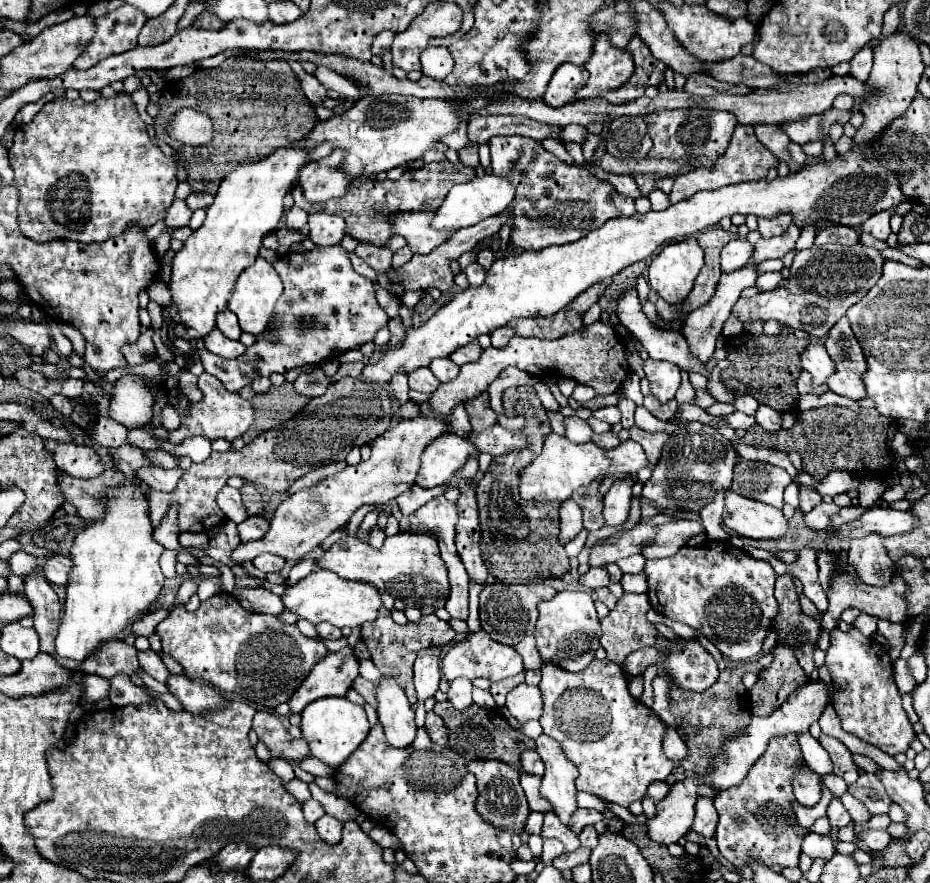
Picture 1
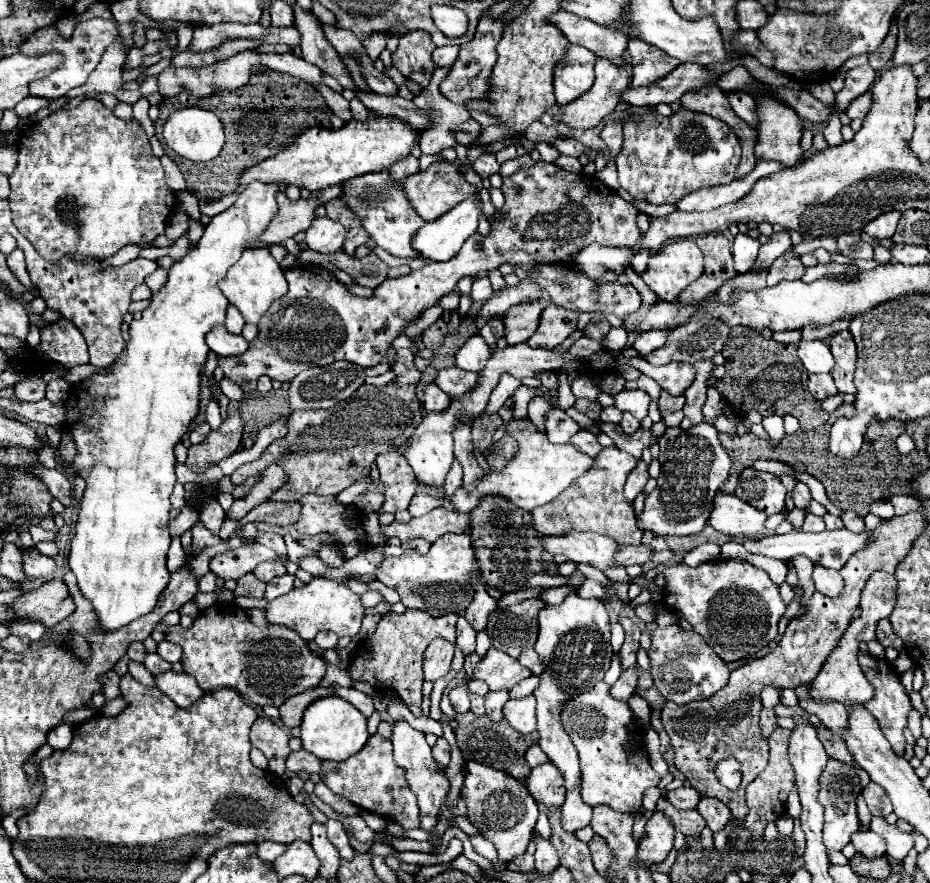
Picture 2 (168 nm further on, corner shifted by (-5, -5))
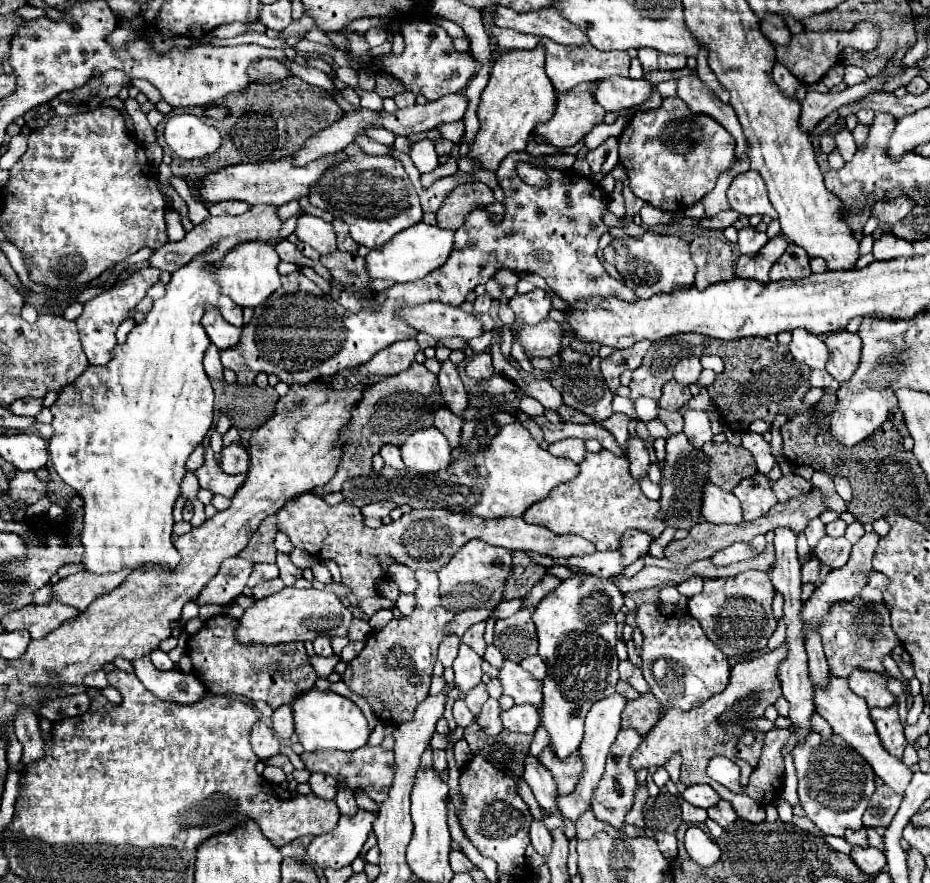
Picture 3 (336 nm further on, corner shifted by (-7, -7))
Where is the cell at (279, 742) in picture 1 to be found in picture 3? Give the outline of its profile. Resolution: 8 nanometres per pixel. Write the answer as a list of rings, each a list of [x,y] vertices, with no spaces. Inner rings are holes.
[[[259,720],[251,730],[251,746],[253,746],[253,752],[261,760],[267,760],[267,758],[273,758],[279,754],[281,742],[279,742],[279,738],[275,738],[275,732],[265,722]]]

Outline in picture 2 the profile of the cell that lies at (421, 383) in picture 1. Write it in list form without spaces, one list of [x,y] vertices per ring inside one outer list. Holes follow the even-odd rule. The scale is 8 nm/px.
[[[429,384],[423,396],[423,410],[427,414],[439,414],[445,412],[445,408],[449,408],[449,396],[441,392],[441,388],[437,388],[435,384]]]

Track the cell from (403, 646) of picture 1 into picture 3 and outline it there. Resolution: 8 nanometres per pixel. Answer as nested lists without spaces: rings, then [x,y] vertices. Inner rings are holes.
[[[415,570],[419,584],[415,591],[417,604],[411,616],[393,618],[379,632],[371,632],[365,640],[365,648],[357,654],[343,674],[343,682],[359,696],[363,696],[377,718],[387,722],[411,722],[415,716],[415,706],[427,698],[433,664],[437,660],[439,642],[451,634],[449,624],[453,622],[453,612],[445,610],[439,598],[439,578],[433,570]]]

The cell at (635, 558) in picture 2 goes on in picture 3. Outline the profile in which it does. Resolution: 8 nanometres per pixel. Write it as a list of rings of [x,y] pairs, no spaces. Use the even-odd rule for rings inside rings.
[[[607,550],[607,552],[595,552],[589,556],[579,558],[567,558],[567,566],[573,572],[589,572],[597,578],[609,578],[623,574],[623,554],[619,550]]]

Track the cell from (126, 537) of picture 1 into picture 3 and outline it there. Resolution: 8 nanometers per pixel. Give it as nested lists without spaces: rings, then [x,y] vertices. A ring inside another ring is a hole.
[[[203,256],[191,260],[187,266],[179,268],[173,276],[171,282],[165,286],[165,296],[153,302],[153,308],[145,314],[145,320],[141,324],[137,324],[129,336],[125,346],[117,344],[113,354],[111,354],[111,362],[105,366],[89,366],[73,384],[65,386],[57,398],[57,402],[51,406],[51,414],[53,414],[53,422],[51,426],[55,428],[55,436],[49,440],[49,456],[51,456],[51,464],[57,470],[57,474],[75,490],[83,496],[85,500],[85,528],[81,534],[81,544],[85,548],[83,552],[83,560],[81,566],[85,568],[85,572],[93,572],[93,574],[109,574],[109,572],[119,572],[119,570],[137,570],[143,566],[157,566],[161,570],[173,570],[179,562],[179,552],[175,550],[173,542],[171,542],[171,534],[173,534],[173,504],[179,496],[179,482],[185,476],[185,460],[189,458],[189,454],[195,450],[195,446],[205,438],[207,430],[213,424],[213,388],[211,382],[203,370],[203,356],[205,350],[209,348],[211,340],[207,338],[201,318],[207,310],[207,306],[211,308],[219,308],[219,298],[221,298],[221,290],[217,284],[217,266],[207,262]]]

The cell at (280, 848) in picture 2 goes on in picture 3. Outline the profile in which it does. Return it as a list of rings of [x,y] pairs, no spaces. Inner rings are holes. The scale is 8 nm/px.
[[[301,836],[301,838],[297,838],[297,840],[293,840],[293,842],[285,844],[285,846],[281,846],[279,848],[281,856],[283,858],[301,858],[303,852],[305,852],[305,848],[307,848],[307,844],[311,842],[311,838],[313,836]]]

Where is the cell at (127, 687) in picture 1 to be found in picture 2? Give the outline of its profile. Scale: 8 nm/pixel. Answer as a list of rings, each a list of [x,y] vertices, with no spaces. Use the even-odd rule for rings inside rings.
[[[113,670],[101,676],[101,686],[103,686],[103,694],[107,700],[113,700],[119,696],[119,676]]]

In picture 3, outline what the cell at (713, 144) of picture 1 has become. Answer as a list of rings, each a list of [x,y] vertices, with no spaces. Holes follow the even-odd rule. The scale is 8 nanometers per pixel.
[[[665,98],[661,108],[635,112],[629,126],[619,136],[619,160],[629,176],[629,188],[635,196],[643,198],[651,206],[667,212],[685,212],[687,206],[699,202],[715,188],[719,174],[727,172],[735,164],[735,140],[713,118],[705,114],[693,114],[679,98]]]

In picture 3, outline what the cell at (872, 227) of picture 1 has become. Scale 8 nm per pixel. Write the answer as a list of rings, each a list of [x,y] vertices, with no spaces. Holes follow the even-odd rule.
[[[905,196],[905,198],[895,198],[893,202],[877,202],[871,214],[877,218],[879,226],[893,226],[895,222],[901,222],[911,212],[911,208],[913,204]]]

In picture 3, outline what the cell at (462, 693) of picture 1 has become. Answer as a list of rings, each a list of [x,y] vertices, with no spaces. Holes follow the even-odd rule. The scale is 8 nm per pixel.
[[[455,700],[453,702],[453,718],[455,718],[455,722],[459,724],[459,726],[469,726],[473,720],[475,720],[475,716],[471,714],[471,710],[467,708],[467,704],[465,704],[465,700]]]

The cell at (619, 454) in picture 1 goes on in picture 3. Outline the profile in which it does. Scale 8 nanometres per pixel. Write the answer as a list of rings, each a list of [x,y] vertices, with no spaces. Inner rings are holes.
[[[601,450],[597,454],[587,454],[579,468],[581,472],[577,478],[551,490],[543,502],[537,502],[523,514],[523,520],[545,526],[555,534],[579,534],[595,542],[597,550],[617,550],[619,538],[629,528],[649,532],[653,538],[661,536],[665,524],[655,518],[659,502],[643,496],[639,484],[629,474],[627,458],[619,458],[609,450]]]

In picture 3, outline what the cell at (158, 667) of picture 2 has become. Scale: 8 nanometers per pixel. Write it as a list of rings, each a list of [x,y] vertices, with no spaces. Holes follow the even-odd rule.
[[[153,650],[151,652],[151,660],[153,660],[153,664],[155,664],[157,670],[171,670],[171,668],[175,668],[175,664],[171,662],[171,658],[163,650]]]

